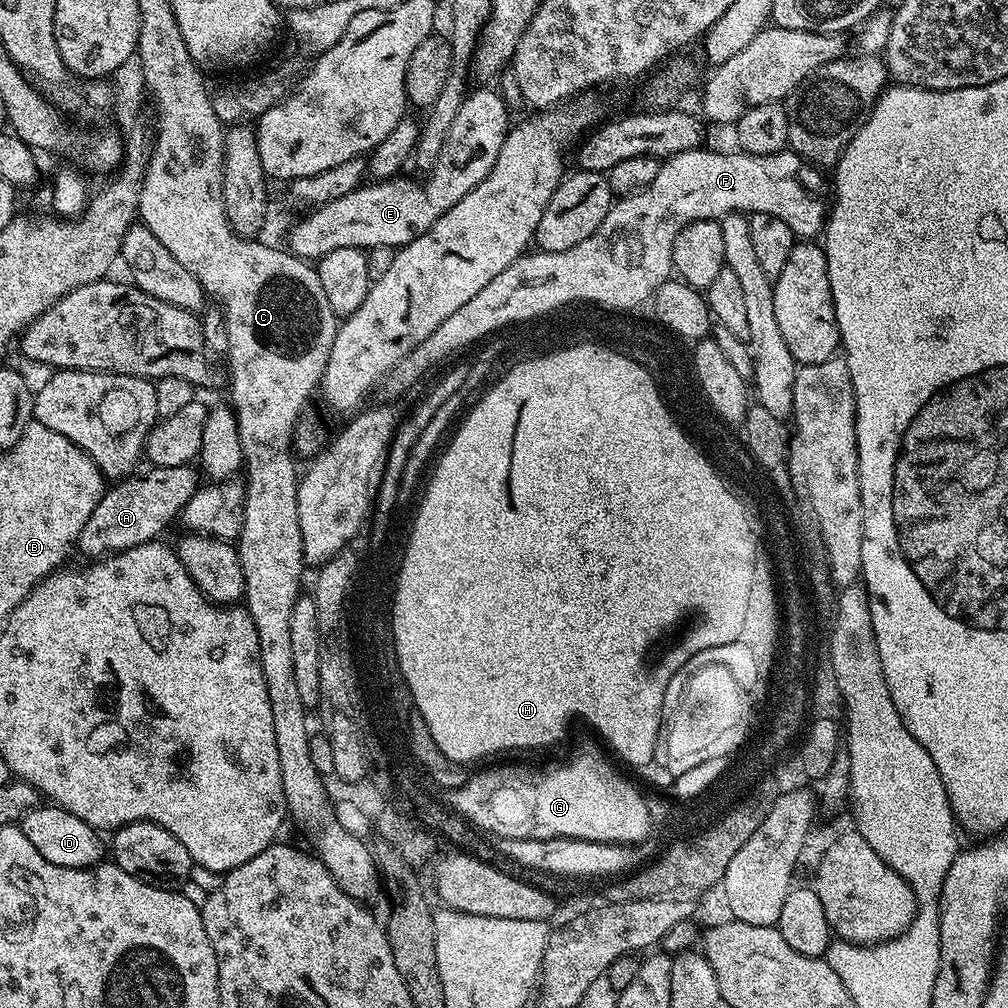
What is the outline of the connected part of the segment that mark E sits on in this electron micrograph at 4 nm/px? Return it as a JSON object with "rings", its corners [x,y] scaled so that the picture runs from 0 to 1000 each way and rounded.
{"rings":[[[476,85],[473,89],[465,90],[464,95],[458,101],[458,109],[454,109],[454,117],[450,117],[450,125],[446,125],[446,133],[442,133],[442,145],[438,145],[438,153],[435,153],[435,161],[430,165],[425,179],[421,184],[412,183],[409,179],[397,179],[398,177],[378,178],[376,181],[365,181],[356,187],[352,187],[347,192],[343,192],[339,196],[331,196],[331,200],[326,202],[318,202],[316,206],[313,207],[303,218],[298,219],[290,226],[290,231],[286,234],[286,242],[284,242],[285,249],[290,253],[298,255],[300,258],[307,260],[313,260],[317,255],[323,253],[327,248],[335,248],[336,246],[359,246],[362,248],[368,248],[371,246],[392,246],[394,248],[401,245],[411,236],[415,236],[419,232],[423,232],[423,228],[427,228],[427,224],[431,220],[435,220],[435,216],[438,216],[438,212],[442,212],[442,208],[446,208],[446,204],[450,204],[450,200],[458,200],[458,196],[462,196],[462,192],[466,192],[466,188],[470,188],[470,185],[474,185],[474,181],[478,181],[478,177],[482,177],[482,173],[486,173],[486,169],[490,165],[490,161],[494,157],[494,149],[498,149],[498,141],[502,137],[506,126],[506,110],[503,104],[500,103],[500,99],[495,90],[489,89],[487,91],[484,85]]]}

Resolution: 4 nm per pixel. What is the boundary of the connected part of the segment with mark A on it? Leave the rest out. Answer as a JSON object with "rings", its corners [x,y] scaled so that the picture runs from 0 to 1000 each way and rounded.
{"rings":[[[186,460],[164,464],[151,462],[146,466],[148,468],[144,472],[132,470],[112,479],[97,502],[93,502],[93,510],[89,510],[85,522],[81,522],[77,537],[77,548],[79,544],[80,550],[87,552],[83,554],[99,554],[104,550],[123,548],[126,544],[149,540],[162,533],[159,531],[166,526],[167,519],[182,509],[185,498],[192,494],[195,484],[200,480],[195,465]]]}

